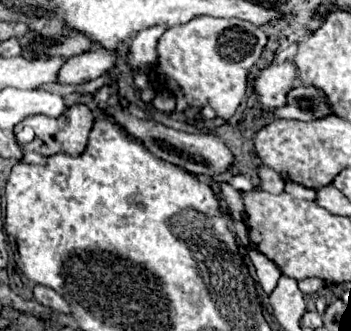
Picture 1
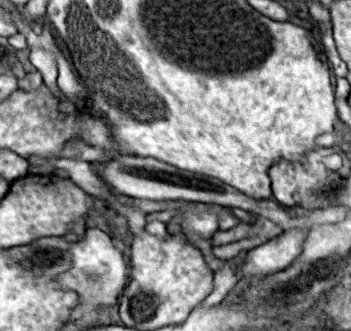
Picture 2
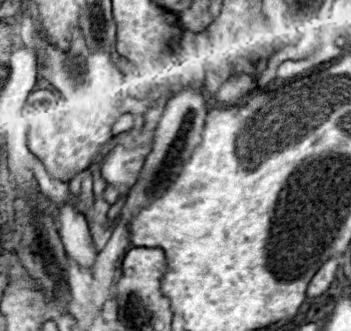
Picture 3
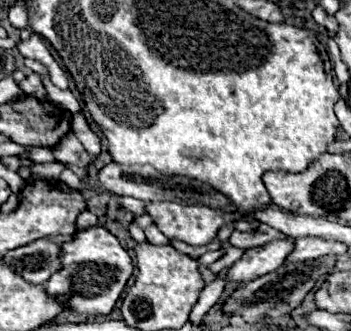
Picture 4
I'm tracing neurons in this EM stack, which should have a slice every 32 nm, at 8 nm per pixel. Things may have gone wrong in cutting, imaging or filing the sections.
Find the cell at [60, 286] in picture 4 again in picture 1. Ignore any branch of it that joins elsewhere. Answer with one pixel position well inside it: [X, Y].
[272, 83]

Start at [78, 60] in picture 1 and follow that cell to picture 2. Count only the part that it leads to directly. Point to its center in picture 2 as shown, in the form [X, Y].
[280, 253]

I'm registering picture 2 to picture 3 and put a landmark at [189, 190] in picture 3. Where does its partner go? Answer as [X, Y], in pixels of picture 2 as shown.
[202, 162]

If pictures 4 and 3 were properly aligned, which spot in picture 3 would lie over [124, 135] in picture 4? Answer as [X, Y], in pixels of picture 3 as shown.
[231, 125]

